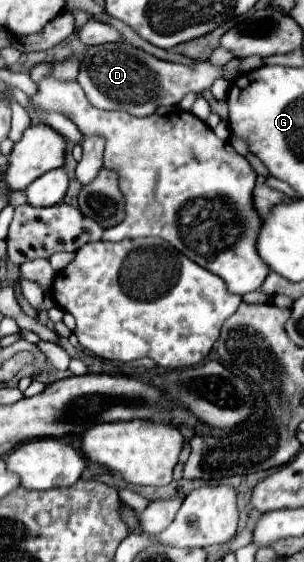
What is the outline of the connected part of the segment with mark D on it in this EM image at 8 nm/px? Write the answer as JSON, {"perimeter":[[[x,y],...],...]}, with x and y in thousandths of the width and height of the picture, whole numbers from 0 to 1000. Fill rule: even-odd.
{"perimeter":[[[342,77],[283,87],[263,112],[257,148],[283,162],[289,180],[322,194],[382,194],[447,208],[480,208],[533,187],[586,187],[592,176],[625,162],[658,165],[664,158],[691,158],[724,137],[737,137],[737,123],[697,116],[691,109],[618,119],[513,105],[507,98],[421,77]]]}

